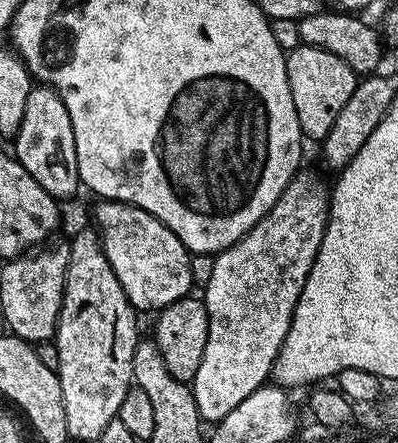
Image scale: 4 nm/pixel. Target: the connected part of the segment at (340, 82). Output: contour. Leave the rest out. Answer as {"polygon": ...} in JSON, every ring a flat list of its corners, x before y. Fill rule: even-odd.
{"polygon":[[298,45,294,50,286,53,286,70,288,71,288,87,292,91,292,103,296,107,296,119,300,119,303,138,314,140,314,143,321,143,332,131,332,123,336,123,336,115,340,115,344,103,348,103,348,98,352,96,352,91,358,86,359,74,344,63,332,51,320,51,320,47,311,45]]}

